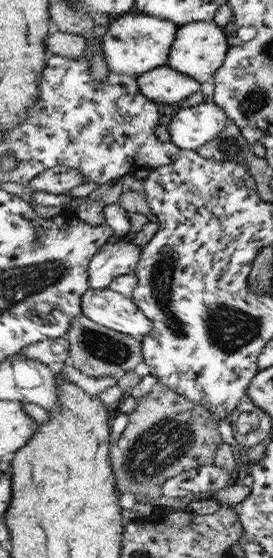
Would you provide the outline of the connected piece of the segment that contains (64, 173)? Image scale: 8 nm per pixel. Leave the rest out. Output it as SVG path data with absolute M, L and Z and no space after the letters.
M57 166L36 177L29 187L35 192L67 194L86 183L86 173L71 166Z

